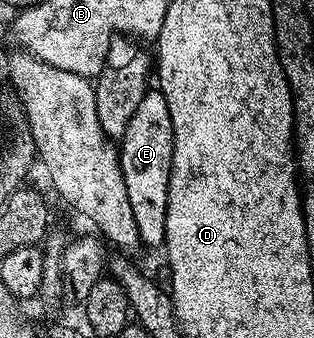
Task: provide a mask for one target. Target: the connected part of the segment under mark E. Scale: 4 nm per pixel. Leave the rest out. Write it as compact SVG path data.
M148 91L143 95L143 101L120 138L119 156L123 179L127 183L127 195L131 199L131 211L135 211L135 223L142 242L146 246L160 246L165 239L167 187L173 166L173 124L171 111L167 111L167 99L159 91Z

